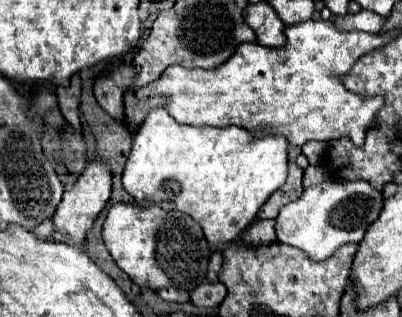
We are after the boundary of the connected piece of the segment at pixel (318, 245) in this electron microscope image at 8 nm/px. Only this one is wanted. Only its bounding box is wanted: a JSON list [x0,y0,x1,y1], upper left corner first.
[275,180,385,260]

